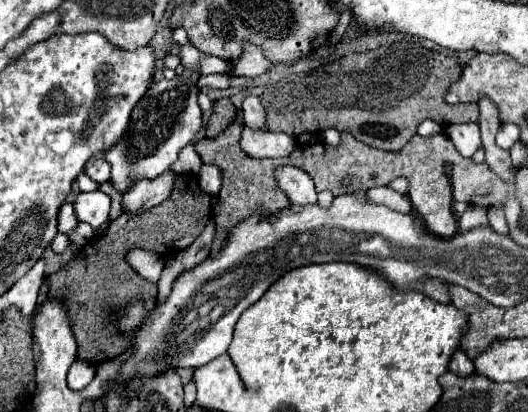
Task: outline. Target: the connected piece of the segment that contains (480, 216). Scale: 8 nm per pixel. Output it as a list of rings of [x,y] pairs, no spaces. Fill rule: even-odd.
[[[470,206],[470,208],[466,210],[466,214],[460,218],[460,232],[472,230],[472,228],[482,226],[482,224],[488,224],[486,208],[482,208],[482,206]]]

